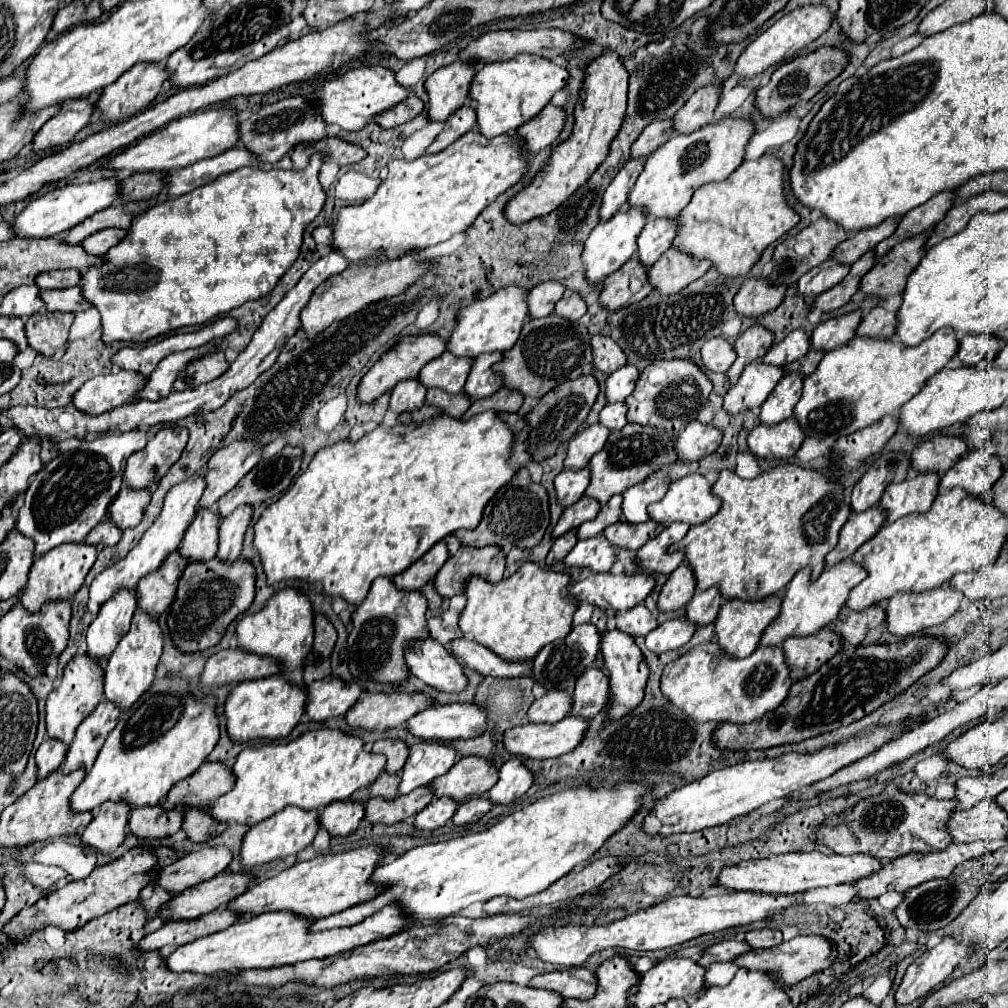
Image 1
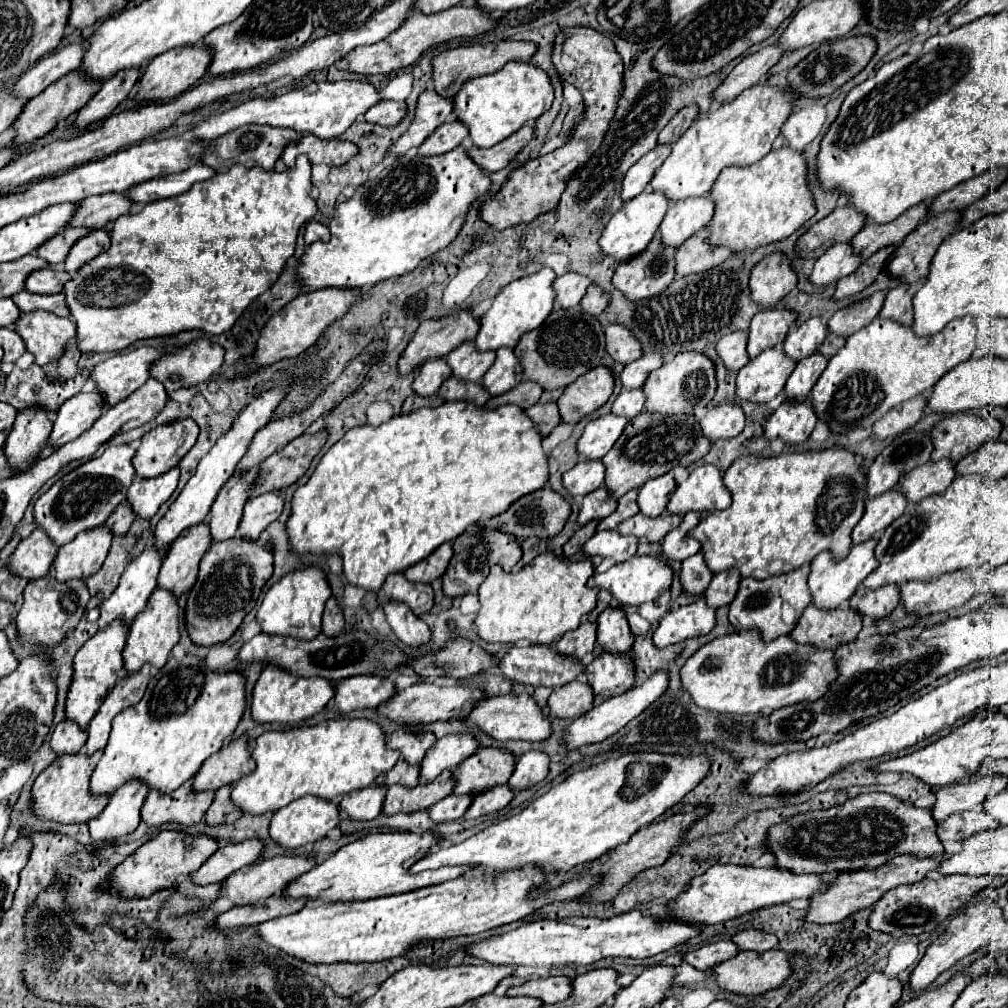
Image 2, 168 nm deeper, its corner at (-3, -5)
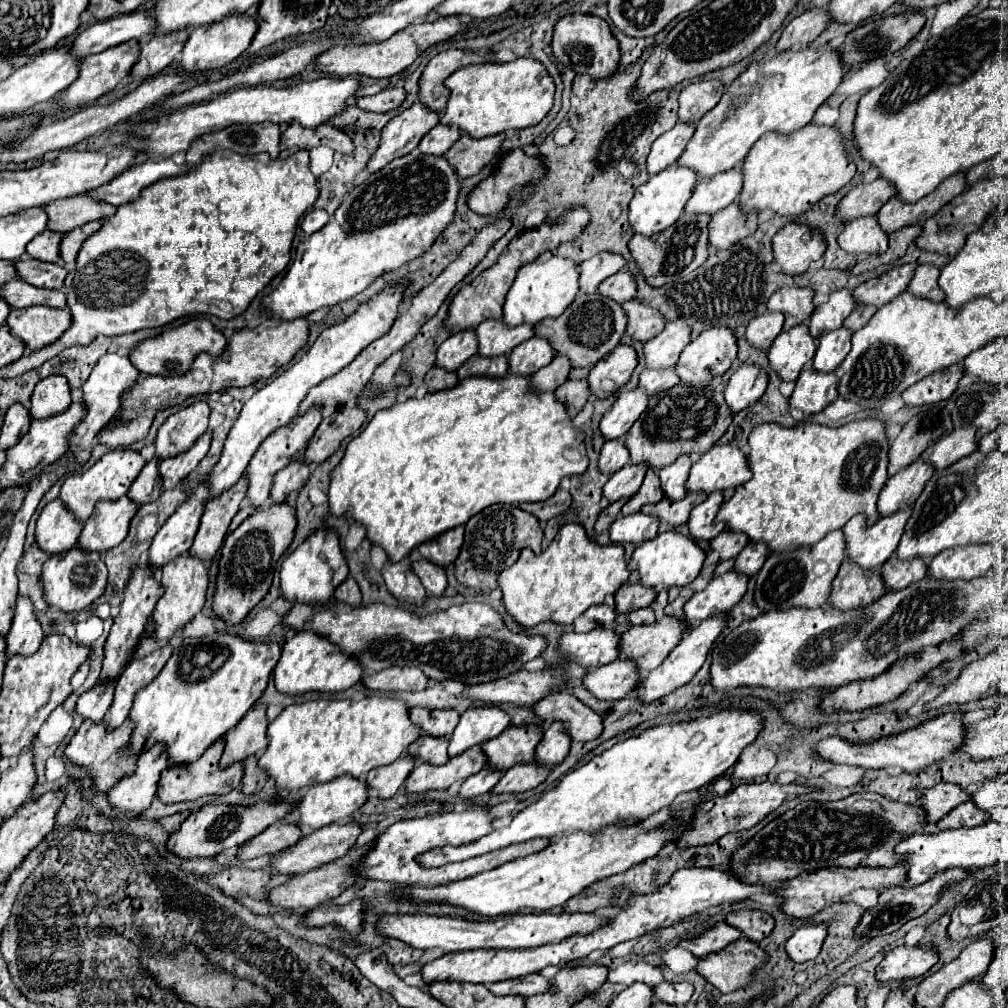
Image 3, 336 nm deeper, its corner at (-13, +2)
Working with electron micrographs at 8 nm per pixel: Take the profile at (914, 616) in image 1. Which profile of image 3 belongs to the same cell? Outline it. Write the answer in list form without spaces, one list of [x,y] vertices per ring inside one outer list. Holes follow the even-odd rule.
[[[969,544],[941,552],[929,562],[931,578],[945,580],[971,580],[975,576],[983,576],[995,562],[995,554],[991,544]]]

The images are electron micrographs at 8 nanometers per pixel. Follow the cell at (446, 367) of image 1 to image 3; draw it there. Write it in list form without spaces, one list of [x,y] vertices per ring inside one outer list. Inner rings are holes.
[[[491,318],[481,322],[475,328],[479,336],[479,354],[481,356],[499,356],[509,354],[517,344],[535,336],[535,328],[531,324],[507,326],[503,318]]]

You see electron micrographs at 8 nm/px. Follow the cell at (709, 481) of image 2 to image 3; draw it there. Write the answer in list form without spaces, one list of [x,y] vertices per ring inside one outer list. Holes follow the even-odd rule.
[[[715,444],[691,468],[687,480],[689,492],[715,492],[737,488],[753,476],[747,456],[731,444]]]

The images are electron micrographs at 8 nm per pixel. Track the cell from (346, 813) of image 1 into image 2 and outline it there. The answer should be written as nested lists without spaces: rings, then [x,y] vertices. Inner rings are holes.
[[[375,785],[365,787],[365,791],[353,791],[353,795],[343,795],[343,799],[339,801],[339,809],[351,821],[371,821],[381,813],[385,791],[385,787]]]

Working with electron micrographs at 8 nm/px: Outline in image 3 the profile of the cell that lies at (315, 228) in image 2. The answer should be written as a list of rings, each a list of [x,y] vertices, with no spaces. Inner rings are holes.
[[[309,210],[303,218],[303,224],[301,224],[301,230],[305,236],[321,230],[325,224],[329,222],[329,214],[325,210]]]

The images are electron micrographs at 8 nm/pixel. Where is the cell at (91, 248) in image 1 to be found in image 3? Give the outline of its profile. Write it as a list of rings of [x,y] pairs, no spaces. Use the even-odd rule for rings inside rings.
[[[87,222],[67,234],[63,234],[63,240],[59,244],[59,256],[63,262],[67,264],[75,264],[75,256],[77,256],[77,250],[81,248],[83,244],[83,238],[91,236],[91,232],[99,230],[99,224],[93,224],[93,222]]]

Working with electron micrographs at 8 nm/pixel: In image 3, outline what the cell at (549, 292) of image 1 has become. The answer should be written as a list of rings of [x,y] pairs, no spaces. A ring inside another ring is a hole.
[[[599,252],[595,256],[591,256],[589,260],[581,262],[579,270],[579,284],[581,284],[581,292],[595,292],[597,286],[611,274],[619,272],[625,266],[625,258],[621,254],[615,252]]]

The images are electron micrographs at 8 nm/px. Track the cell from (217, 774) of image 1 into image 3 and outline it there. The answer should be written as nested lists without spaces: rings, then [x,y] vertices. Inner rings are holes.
[[[259,704],[239,720],[239,724],[225,734],[225,752],[221,766],[241,762],[251,754],[263,754],[267,748],[267,706]]]

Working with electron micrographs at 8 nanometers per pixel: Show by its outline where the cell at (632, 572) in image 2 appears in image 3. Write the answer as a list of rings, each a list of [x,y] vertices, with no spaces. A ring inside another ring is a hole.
[[[663,532],[655,536],[653,540],[647,540],[639,544],[633,552],[633,560],[637,562],[637,570],[641,576],[641,582],[649,588],[669,588],[669,586],[687,586],[691,584],[705,562],[703,548],[693,542],[693,538],[683,536],[679,532]]]

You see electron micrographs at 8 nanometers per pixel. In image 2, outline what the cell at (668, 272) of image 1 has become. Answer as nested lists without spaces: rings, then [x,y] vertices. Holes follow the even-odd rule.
[[[705,227],[693,235],[693,239],[687,239],[675,253],[675,275],[687,277],[691,273],[703,273],[711,267],[717,267],[723,263],[731,251],[727,247],[709,247],[705,243],[707,231]]]

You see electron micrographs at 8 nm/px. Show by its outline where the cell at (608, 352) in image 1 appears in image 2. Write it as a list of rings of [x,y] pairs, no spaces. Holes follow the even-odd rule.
[[[609,325],[605,329],[605,341],[607,341],[607,353],[621,365],[629,365],[631,361],[641,357],[641,347],[629,331],[621,325]]]

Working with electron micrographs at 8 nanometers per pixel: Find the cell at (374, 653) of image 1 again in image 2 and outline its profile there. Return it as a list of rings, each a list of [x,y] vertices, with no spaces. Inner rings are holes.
[[[403,573],[389,575],[377,593],[377,607],[383,603],[405,603],[417,617],[421,617],[433,607],[433,589],[423,583],[409,583],[403,579]]]

